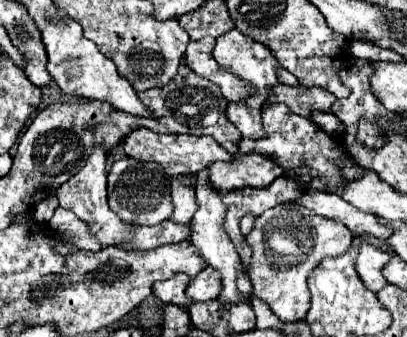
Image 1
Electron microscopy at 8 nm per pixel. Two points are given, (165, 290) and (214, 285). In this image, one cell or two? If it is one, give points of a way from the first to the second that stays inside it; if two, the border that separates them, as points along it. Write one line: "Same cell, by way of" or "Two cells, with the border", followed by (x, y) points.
Two cells, with the border (190, 277), (190, 281), (188, 282), (187, 288), (185, 289), (185, 295), (190, 300), (193, 301)

